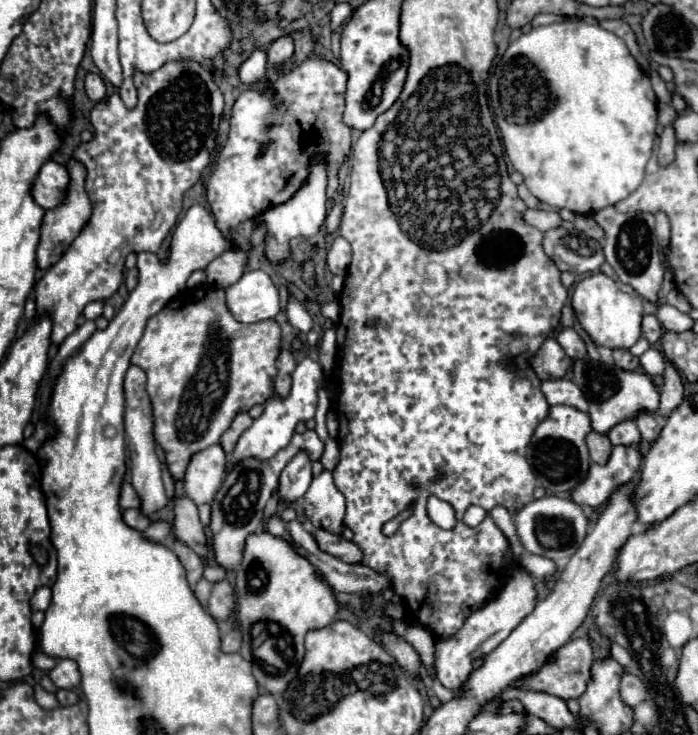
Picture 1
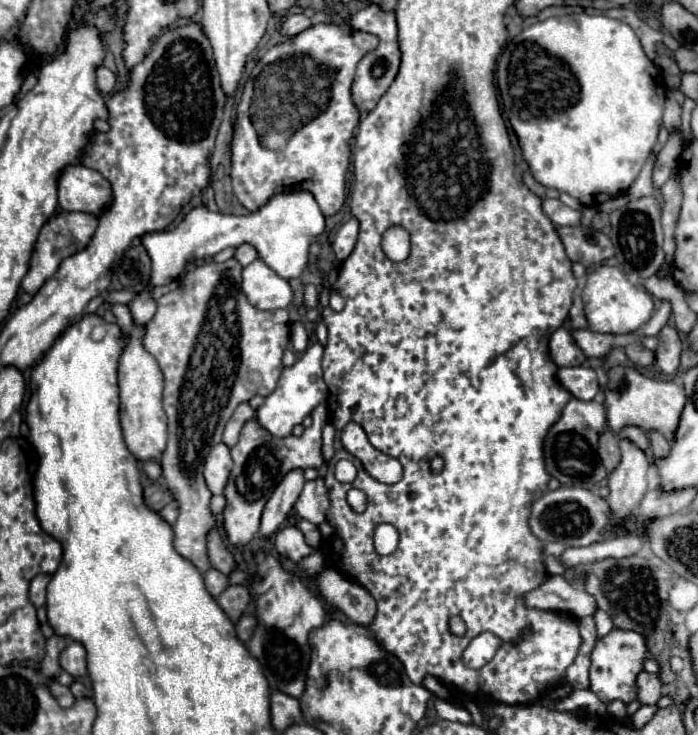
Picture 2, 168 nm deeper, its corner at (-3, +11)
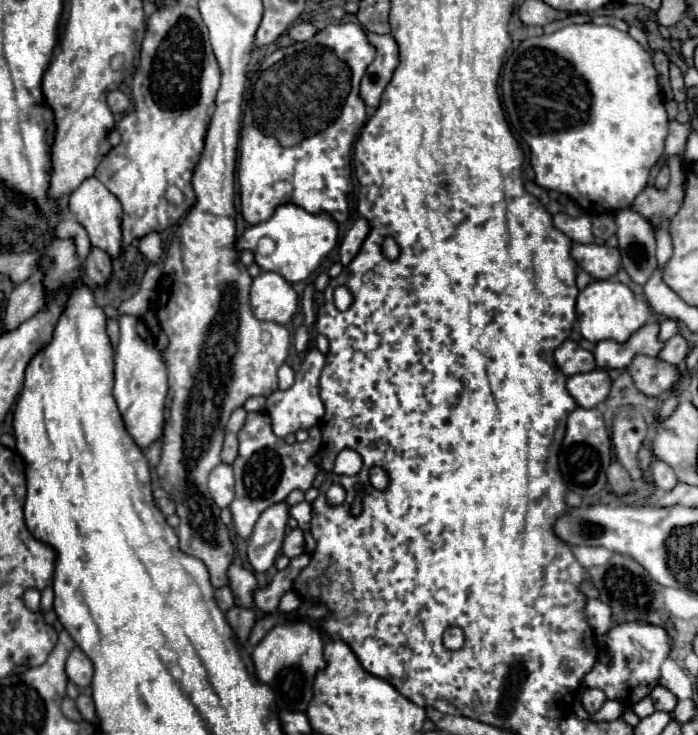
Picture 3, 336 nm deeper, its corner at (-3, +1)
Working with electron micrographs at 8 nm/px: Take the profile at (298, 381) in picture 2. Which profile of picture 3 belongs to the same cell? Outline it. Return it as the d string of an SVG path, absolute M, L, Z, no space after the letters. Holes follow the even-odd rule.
M316 347L308 349L302 367L296 373L294 385L288 391L274 391L268 397L266 411L272 417L272 429L274 429L276 435L286 437L288 433L296 433L298 429L310 429L310 427L314 427L318 423L318 419L322 419L322 415L324 415L324 403L322 403L322 399L318 395L318 389L320 389L318 387L318 379L320 379L324 361L326 361L326 357Z

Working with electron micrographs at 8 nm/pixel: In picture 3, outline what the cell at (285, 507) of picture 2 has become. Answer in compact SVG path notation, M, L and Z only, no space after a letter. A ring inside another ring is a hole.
M284 501L272 505L260 515L252 537L248 539L248 561L256 573L264 573L274 565L284 541L286 521L288 505Z

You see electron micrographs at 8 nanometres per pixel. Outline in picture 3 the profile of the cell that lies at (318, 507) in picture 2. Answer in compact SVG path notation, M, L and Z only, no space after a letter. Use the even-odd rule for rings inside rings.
M302 501L290 509L290 515L298 521L298 527L302 531L308 531L308 527L310 527L310 511L312 511L312 507L306 501Z

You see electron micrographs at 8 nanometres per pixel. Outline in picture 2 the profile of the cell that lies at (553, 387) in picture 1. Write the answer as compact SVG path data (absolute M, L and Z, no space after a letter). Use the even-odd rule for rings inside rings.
M562 367L556 373L558 383L576 399L590 401L598 393L598 379L592 369L586 367Z

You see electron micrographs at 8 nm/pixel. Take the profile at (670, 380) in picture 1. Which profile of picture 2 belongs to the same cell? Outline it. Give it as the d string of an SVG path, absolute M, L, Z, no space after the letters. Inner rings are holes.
M666 325L660 333L658 333L658 349L656 349L656 367L664 373L664 375L678 375L678 367L680 367L680 353L682 353L682 341L680 341L680 333Z

